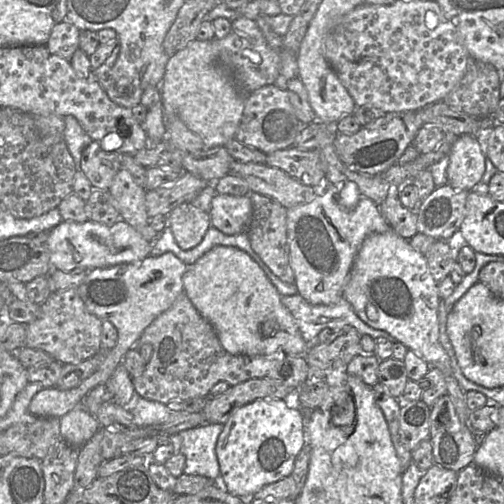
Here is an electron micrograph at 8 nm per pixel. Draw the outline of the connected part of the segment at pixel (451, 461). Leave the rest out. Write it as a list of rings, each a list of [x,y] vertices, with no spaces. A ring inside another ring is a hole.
[[[440,397],[430,410],[430,441],[434,464],[455,472],[474,464],[477,444],[473,430],[468,423],[460,420],[450,397]],[[441,412],[448,414],[447,423],[439,421]]]

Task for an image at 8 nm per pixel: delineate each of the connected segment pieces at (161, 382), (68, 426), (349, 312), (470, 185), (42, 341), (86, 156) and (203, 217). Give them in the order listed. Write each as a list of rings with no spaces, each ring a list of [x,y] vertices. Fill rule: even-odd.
[[[184,292],[143,331],[132,348],[140,350],[145,343],[153,346],[152,357],[146,363],[143,374],[133,378],[132,382],[141,397],[165,405],[172,400],[210,397],[210,390],[220,381],[234,386],[253,378],[272,378],[284,380],[291,390],[298,390],[307,379],[309,365],[298,355],[247,356],[228,353],[219,342],[213,326],[199,314]],[[284,363],[289,363],[292,369],[286,378],[281,375]]]
[[[82,405],[60,417],[62,439],[77,449],[85,445],[100,428],[101,425],[97,418]]]
[[[299,294],[281,295],[280,298],[292,314],[307,344],[318,343],[317,336],[325,328],[340,330],[345,326],[352,326],[361,336],[369,335],[374,340],[386,336],[385,331],[364,323],[344,298],[331,305],[311,304]]]
[[[471,135],[457,137],[450,153],[447,167],[447,184],[457,191],[479,191],[487,193],[483,184],[485,155],[477,139]]]
[[[76,287],[51,293],[39,306],[38,316],[27,326],[24,347],[40,349],[61,364],[78,364],[101,349],[102,320],[91,314]]]
[[[92,141],[81,156],[81,170],[92,187],[108,191],[114,177],[121,169],[121,154],[105,151],[101,144]]]
[[[182,203],[167,216],[173,237],[183,250],[196,247],[210,227],[209,214],[193,203]]]

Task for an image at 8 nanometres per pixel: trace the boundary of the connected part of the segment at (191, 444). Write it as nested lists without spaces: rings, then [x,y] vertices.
[[[202,424],[170,435],[178,435],[181,439],[180,454],[186,458],[185,474],[219,480],[220,468],[215,448],[223,428],[223,424]]]

